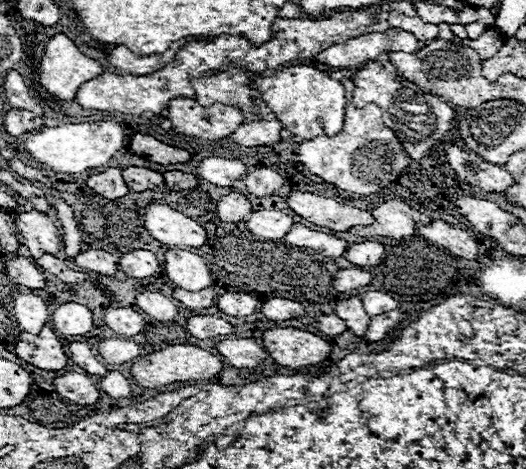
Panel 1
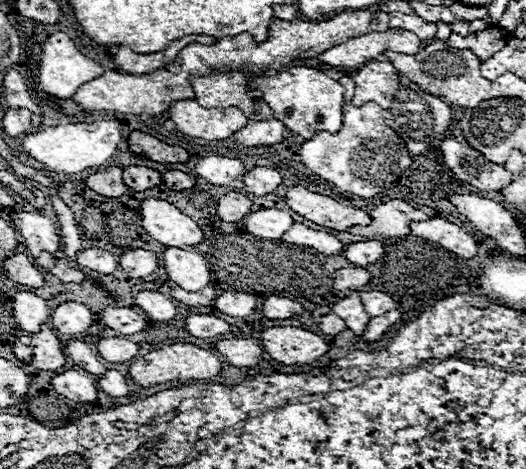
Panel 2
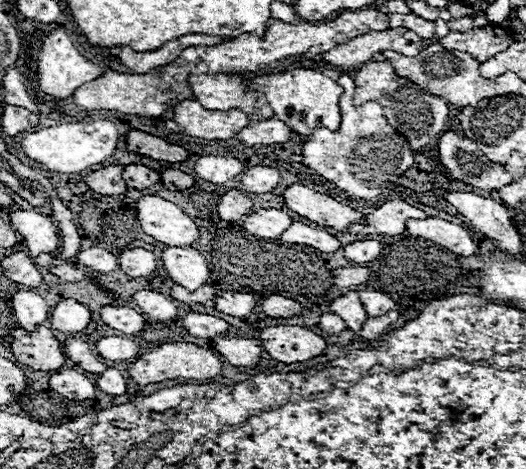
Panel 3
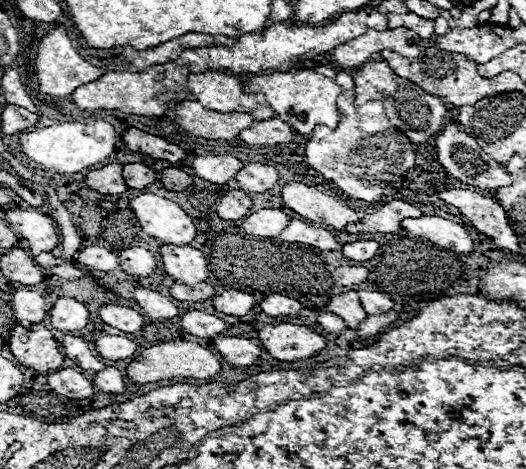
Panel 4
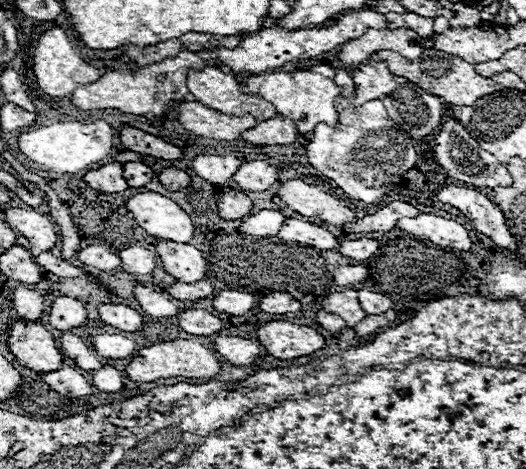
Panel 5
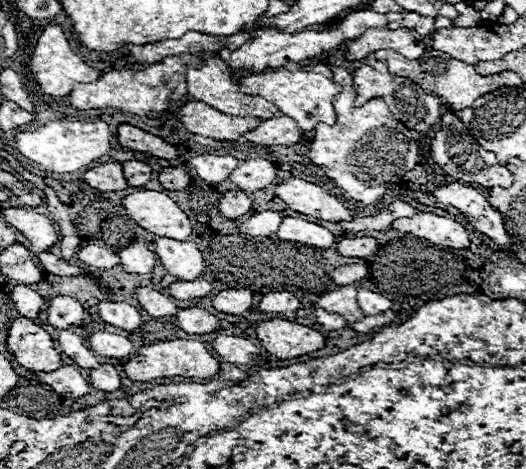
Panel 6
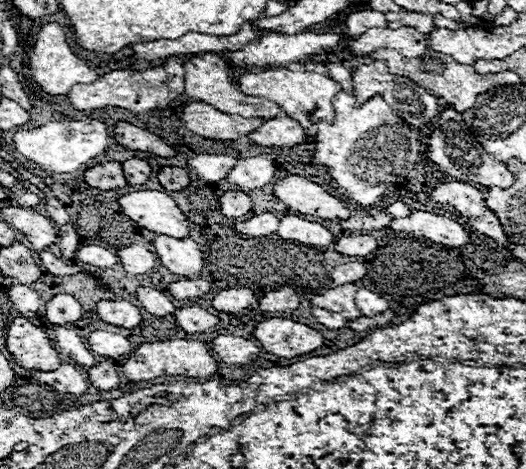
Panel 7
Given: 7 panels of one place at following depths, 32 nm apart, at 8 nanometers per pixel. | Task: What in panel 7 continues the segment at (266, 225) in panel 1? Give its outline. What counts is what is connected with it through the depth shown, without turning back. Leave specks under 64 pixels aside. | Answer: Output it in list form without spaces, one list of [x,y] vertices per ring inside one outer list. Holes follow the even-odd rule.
[[[260,214],[260,216],[252,216],[246,222],[238,222],[232,226],[232,230],[236,234],[248,234],[248,236],[270,236],[278,230],[280,218],[274,214]]]

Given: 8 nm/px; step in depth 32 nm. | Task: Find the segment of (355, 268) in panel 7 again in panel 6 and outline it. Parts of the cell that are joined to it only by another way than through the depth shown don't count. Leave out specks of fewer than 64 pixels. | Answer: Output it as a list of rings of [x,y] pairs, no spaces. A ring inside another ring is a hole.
[[[346,264],[346,266],[338,266],[334,268],[334,272],[330,274],[334,284],[338,286],[346,286],[346,284],[354,284],[360,282],[366,276],[366,266],[364,264]]]

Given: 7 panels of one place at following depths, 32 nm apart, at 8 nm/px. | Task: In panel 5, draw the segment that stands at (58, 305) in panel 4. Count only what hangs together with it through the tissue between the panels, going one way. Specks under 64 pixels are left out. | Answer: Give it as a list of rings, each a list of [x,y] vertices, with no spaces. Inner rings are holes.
[[[58,296],[52,302],[50,314],[48,314],[50,324],[62,332],[82,326],[86,322],[86,318],[88,318],[88,312],[82,306],[82,302],[76,298],[68,298],[68,296]]]

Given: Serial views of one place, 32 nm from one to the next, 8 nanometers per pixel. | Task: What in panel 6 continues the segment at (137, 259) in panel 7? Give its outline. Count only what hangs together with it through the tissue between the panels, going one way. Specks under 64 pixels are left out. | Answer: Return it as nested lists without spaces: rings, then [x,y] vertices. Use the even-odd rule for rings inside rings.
[[[132,244],[120,250],[120,264],[130,274],[148,274],[156,266],[156,254],[142,244]]]

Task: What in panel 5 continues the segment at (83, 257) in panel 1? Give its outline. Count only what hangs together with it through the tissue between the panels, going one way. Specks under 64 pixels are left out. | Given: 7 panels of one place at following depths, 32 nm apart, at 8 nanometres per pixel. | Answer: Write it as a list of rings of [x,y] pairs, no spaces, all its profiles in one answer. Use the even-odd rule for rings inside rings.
[[[94,244],[82,248],[78,252],[78,258],[80,258],[80,262],[84,262],[88,266],[94,266],[98,270],[112,270],[112,268],[120,266],[120,258],[116,254],[104,250],[100,246],[94,246]]]

